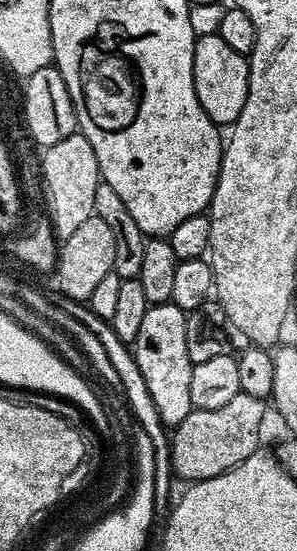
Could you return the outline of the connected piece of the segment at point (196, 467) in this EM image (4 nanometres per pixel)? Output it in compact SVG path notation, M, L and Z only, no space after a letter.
M238 392L232 402L217 410L193 409L184 422L173 425L170 436L170 457L175 477L179 481L193 482L216 478L219 472L227 472L259 451L258 435L262 432L262 419L268 412L266 400L247 392Z

